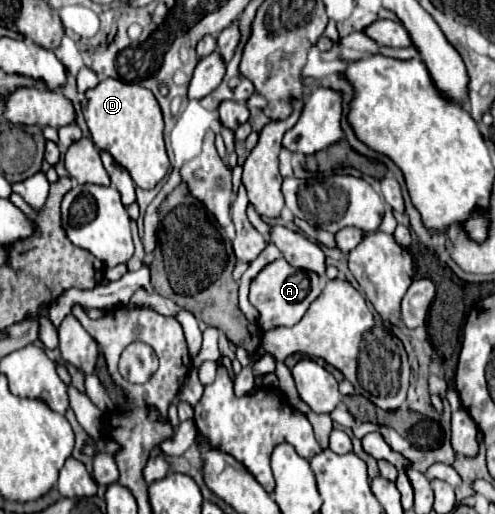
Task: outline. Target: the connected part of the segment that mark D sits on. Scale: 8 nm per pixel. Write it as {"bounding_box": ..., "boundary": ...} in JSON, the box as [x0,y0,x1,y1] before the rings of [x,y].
{"bounding_box":[81,78,169,190],"boundary":[[[105,78],[99,82],[99,86],[85,92],[85,100],[81,102],[81,108],[85,114],[85,122],[87,122],[87,128],[91,132],[93,144],[99,150],[109,152],[131,174],[133,182],[139,188],[151,190],[157,186],[159,180],[163,180],[163,176],[169,170],[169,156],[167,156],[165,140],[163,140],[163,114],[161,114],[161,108],[159,108],[151,90],[147,90],[139,84],[127,84],[121,80]]]}

